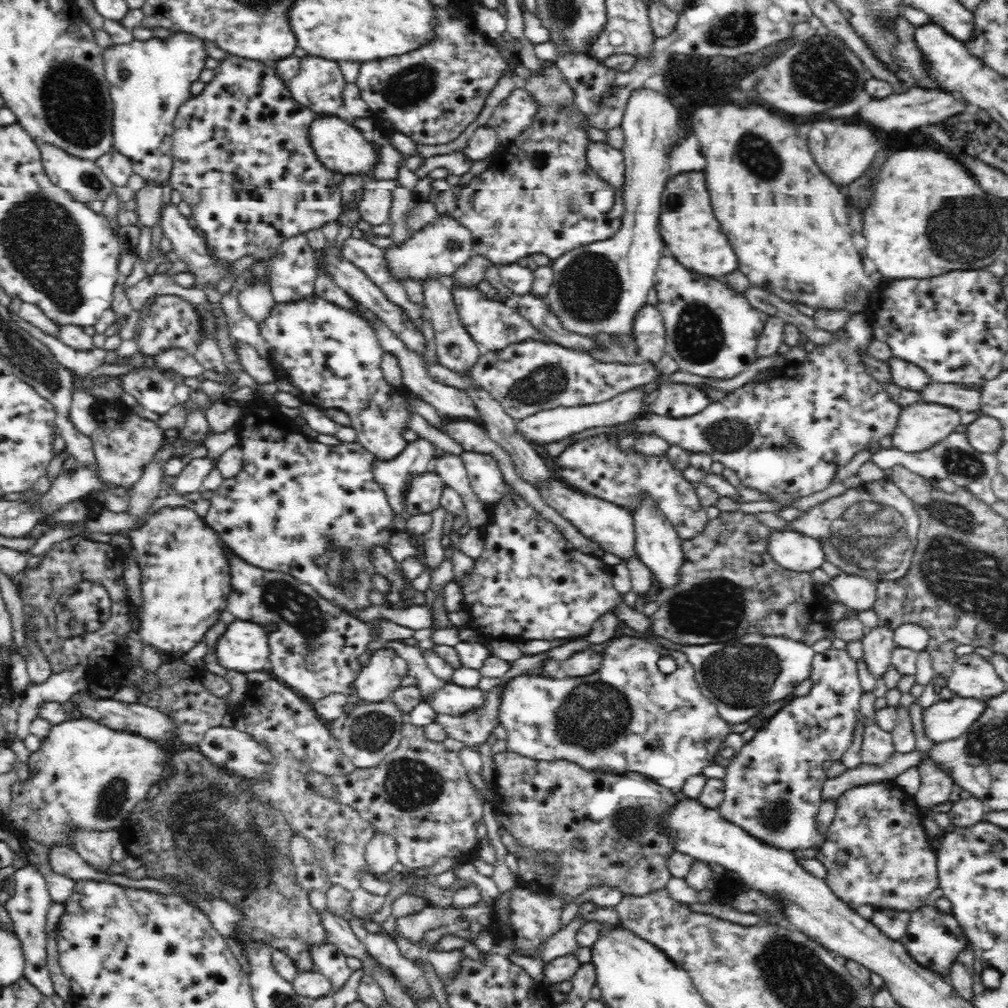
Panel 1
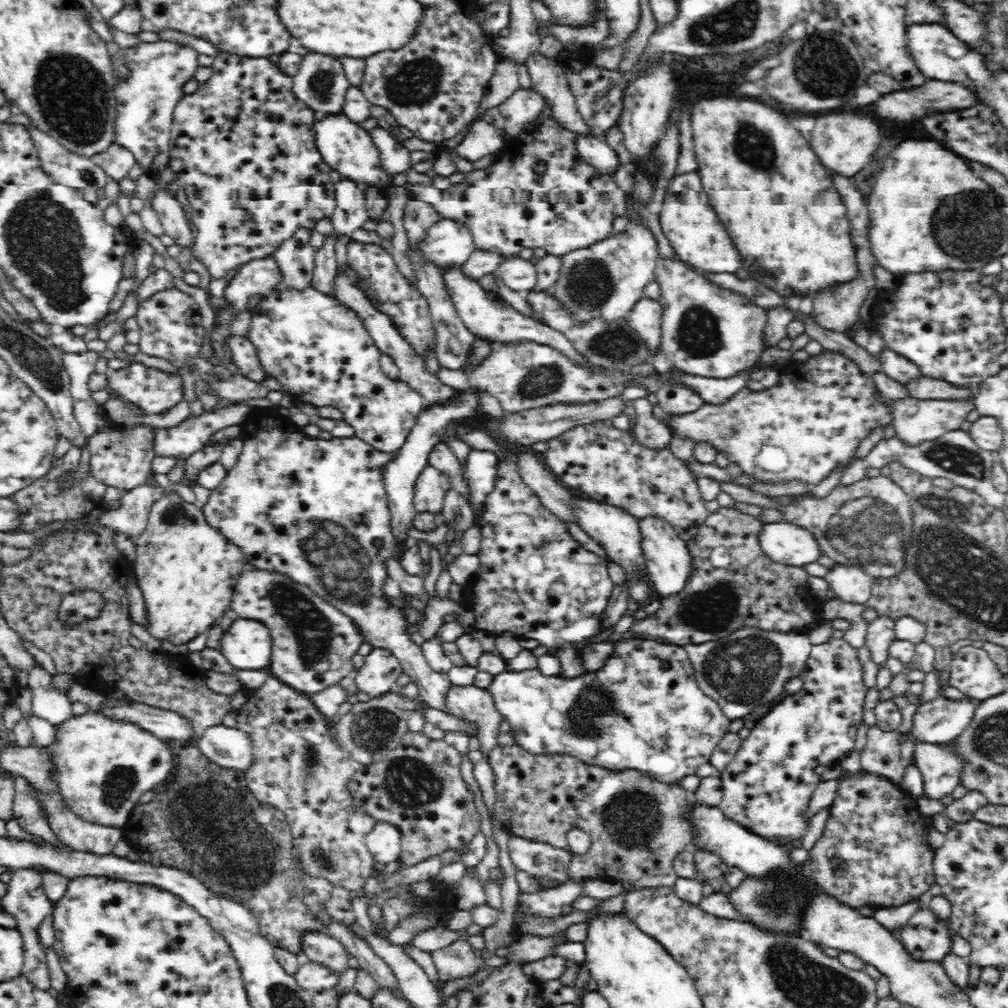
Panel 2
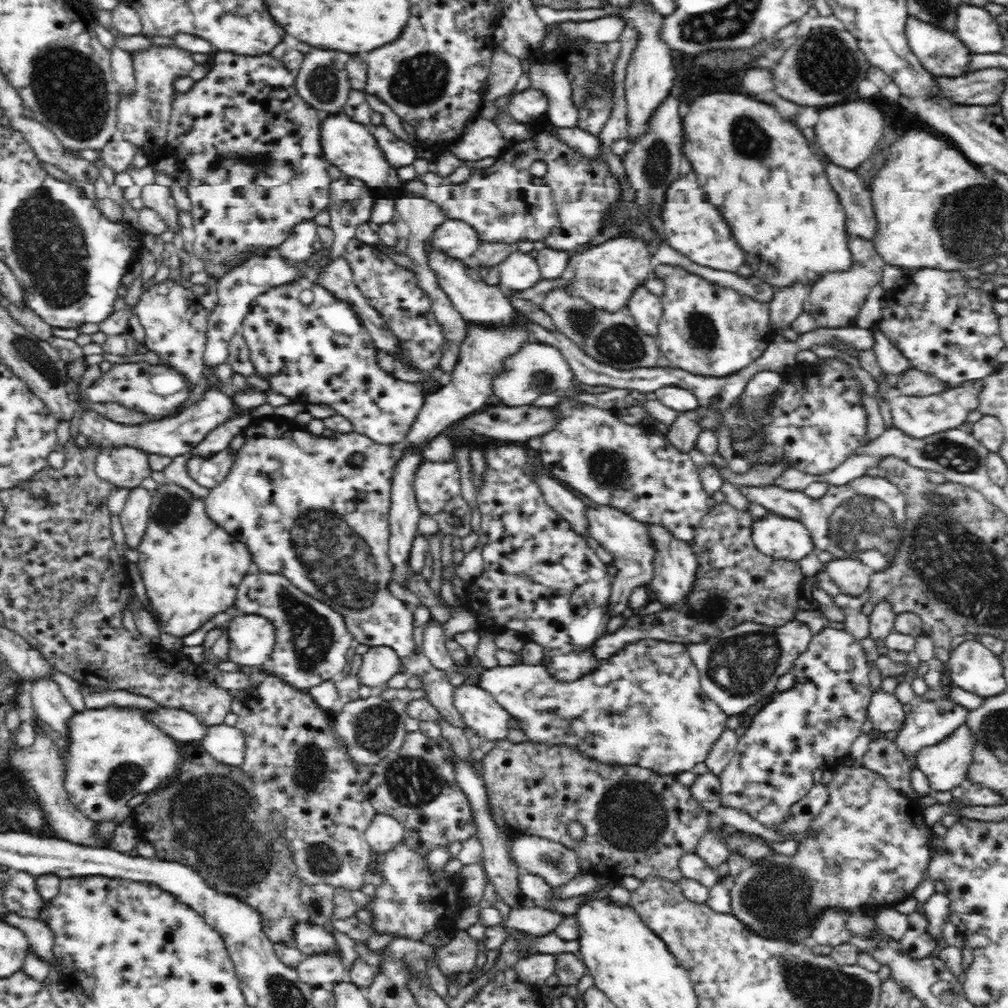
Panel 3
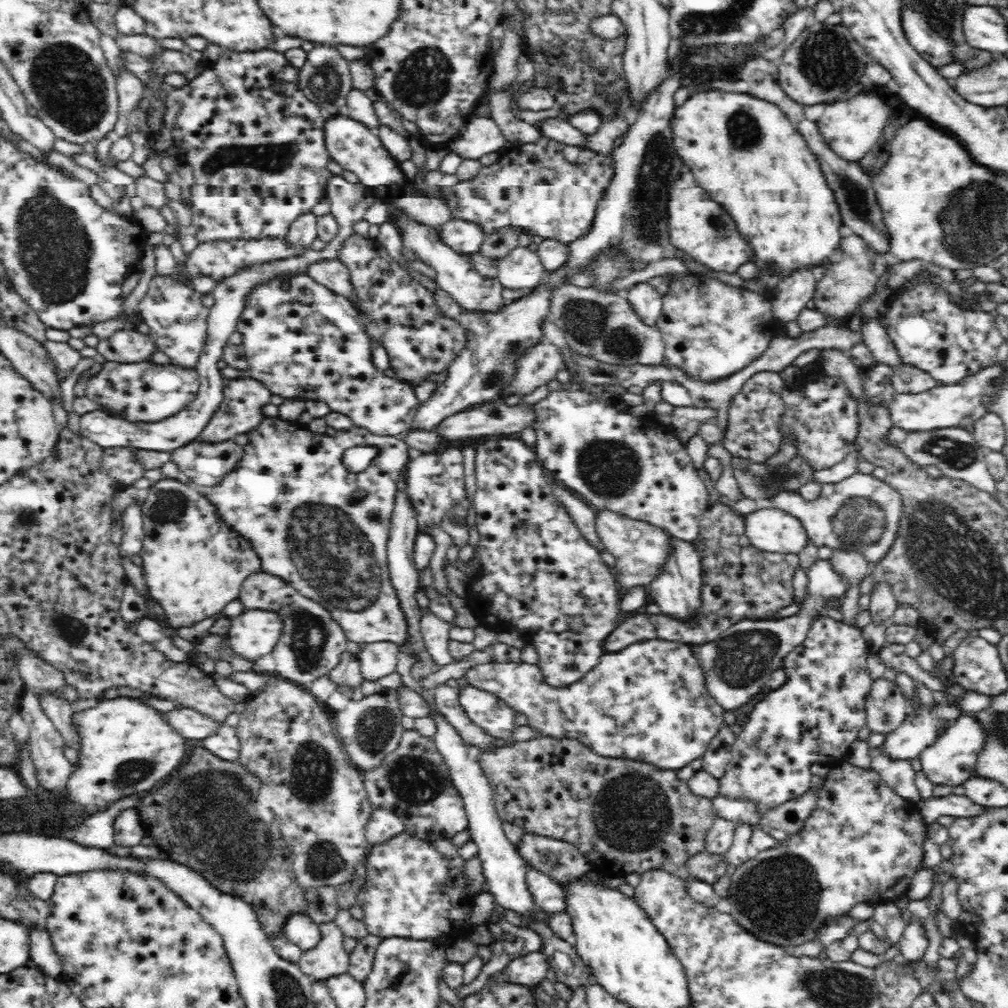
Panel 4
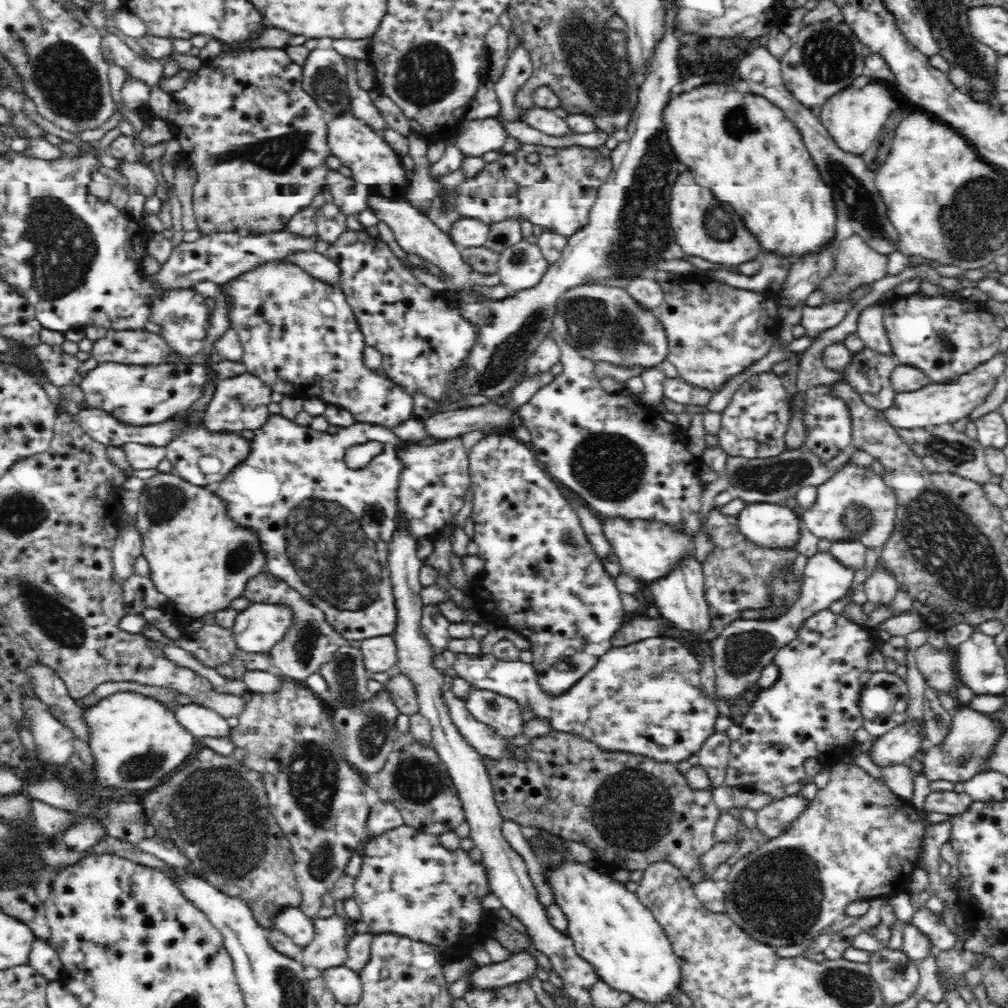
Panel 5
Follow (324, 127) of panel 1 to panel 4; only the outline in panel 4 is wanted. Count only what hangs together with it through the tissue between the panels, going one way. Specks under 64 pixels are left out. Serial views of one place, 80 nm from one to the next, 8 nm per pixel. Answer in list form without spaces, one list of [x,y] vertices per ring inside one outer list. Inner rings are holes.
[[[342,112],[336,116],[327,117],[326,147],[332,160],[340,164],[344,171],[348,170],[356,174],[360,183],[366,186],[368,198],[380,199],[384,203],[391,202],[408,194],[408,183],[404,172],[400,169],[400,162],[392,157],[392,153],[382,146],[382,140],[372,132],[375,131],[358,120],[348,118],[348,115]]]

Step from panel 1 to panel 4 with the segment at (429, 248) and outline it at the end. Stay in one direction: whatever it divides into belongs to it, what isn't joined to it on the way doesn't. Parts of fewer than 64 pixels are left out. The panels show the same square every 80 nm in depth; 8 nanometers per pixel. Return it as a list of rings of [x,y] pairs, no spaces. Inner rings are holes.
[[[458,218],[445,222],[440,226],[439,232],[442,241],[462,254],[478,251],[488,235],[482,225]]]

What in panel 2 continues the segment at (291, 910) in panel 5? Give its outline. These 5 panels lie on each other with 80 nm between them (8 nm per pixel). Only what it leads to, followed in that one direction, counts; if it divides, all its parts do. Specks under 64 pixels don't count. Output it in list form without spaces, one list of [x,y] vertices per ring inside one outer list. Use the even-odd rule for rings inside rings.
[[[326,929],[318,931],[303,930],[300,950],[311,961],[320,961],[320,963],[330,965],[340,974],[349,968],[347,964],[349,955],[344,945],[336,937],[328,934]]]

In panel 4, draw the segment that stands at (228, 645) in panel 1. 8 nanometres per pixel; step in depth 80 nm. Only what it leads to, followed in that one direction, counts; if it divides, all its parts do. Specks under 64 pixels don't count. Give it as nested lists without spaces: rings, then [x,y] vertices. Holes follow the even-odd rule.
[[[252,608],[232,617],[227,636],[233,652],[249,661],[271,653],[284,630],[282,615],[277,610]]]

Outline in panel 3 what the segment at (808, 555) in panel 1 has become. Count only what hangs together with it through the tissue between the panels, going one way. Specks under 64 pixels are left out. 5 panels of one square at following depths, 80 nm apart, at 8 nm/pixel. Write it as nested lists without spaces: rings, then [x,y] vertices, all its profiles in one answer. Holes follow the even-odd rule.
[[[768,512],[752,521],[752,541],[758,551],[779,560],[800,560],[814,550],[804,525],[790,517]]]

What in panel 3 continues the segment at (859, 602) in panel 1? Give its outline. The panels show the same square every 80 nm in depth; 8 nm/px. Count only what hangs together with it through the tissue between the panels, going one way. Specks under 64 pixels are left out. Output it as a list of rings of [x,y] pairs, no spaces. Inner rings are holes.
[[[846,555],[826,562],[830,577],[840,587],[841,594],[860,596],[870,584],[873,569],[862,564],[856,555]]]

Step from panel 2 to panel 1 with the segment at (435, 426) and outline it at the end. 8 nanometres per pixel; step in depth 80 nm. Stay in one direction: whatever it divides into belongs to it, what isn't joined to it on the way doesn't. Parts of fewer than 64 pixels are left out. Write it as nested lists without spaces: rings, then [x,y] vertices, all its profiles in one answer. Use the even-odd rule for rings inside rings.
[[[424,435],[406,443],[404,450],[394,458],[378,462],[374,467],[374,478],[384,489],[387,501],[396,518],[406,520],[408,512],[408,490],[412,480],[430,470],[429,466],[436,455],[437,446]]]

